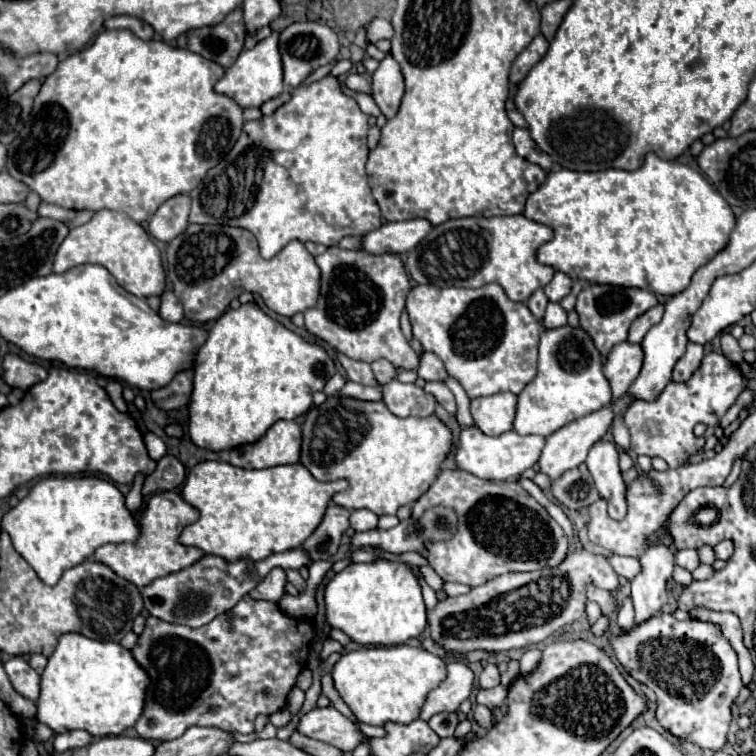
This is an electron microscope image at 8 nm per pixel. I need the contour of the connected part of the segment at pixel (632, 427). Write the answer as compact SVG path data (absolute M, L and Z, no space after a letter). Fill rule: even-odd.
M708 353L688 381L684 383L670 381L654 401L636 399L628 407L628 411L624 413L624 423L632 439L630 449L636 455L662 457L670 467L684 465L688 455L702 449L706 437L714 435L718 421L734 405L738 393L742 391L742 385L744 385L742 373L734 363L730 363L722 353ZM664 423L670 423L670 439L666 439ZM696 423L706 425L706 433L702 437L696 437L692 431Z

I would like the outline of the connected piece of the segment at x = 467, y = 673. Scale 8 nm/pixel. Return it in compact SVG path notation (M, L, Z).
M448 661L446 669L448 669L446 679L426 695L426 701L420 709L418 719L430 721L430 717L434 717L436 713L458 711L460 703L468 699L474 673L468 669L464 661Z

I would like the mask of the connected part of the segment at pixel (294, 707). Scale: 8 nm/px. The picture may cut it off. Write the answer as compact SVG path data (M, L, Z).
M294 687L288 695L288 701L286 701L286 709L292 713L292 715L298 715L300 709L302 709L302 703L304 703L304 691Z

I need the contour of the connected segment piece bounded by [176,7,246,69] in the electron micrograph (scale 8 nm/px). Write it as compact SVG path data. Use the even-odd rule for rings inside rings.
M236 7L224 17L222 23L182 33L176 39L176 47L198 53L226 69L244 49L244 39L246 27L242 19L242 7Z

